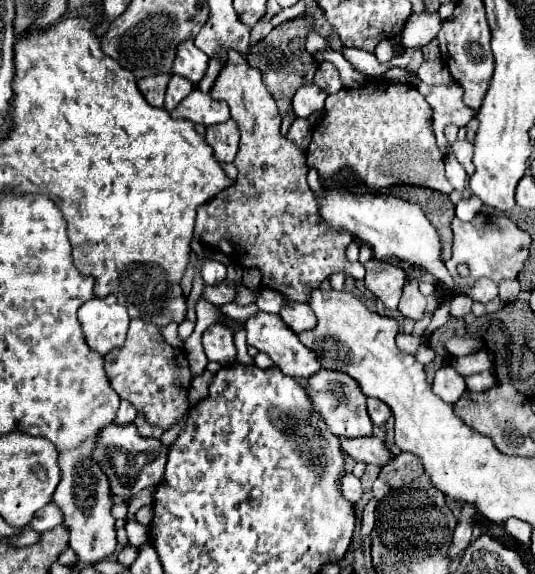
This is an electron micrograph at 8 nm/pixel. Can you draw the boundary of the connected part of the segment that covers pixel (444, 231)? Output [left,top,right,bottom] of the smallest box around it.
[390,185,454,259]

